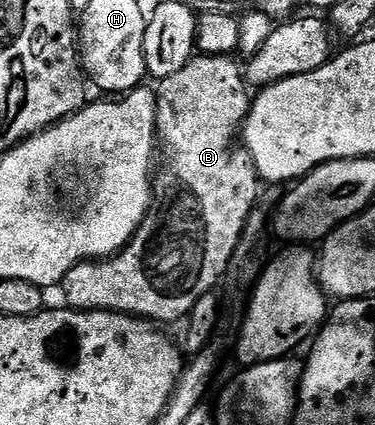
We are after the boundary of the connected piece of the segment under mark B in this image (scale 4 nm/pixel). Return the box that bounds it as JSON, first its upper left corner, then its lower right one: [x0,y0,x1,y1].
[62,56,262,323]

